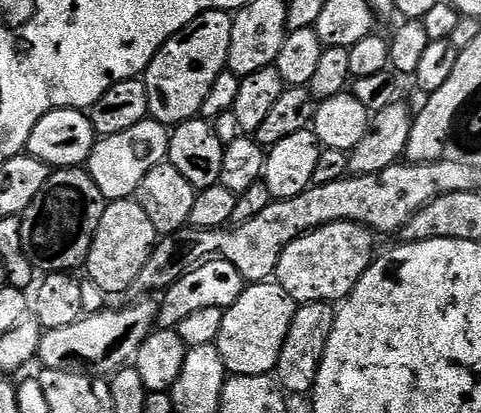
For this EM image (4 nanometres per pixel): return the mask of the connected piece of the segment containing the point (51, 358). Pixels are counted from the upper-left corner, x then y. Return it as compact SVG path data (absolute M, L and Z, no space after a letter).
M139 298L134 302L136 304L127 304L124 308L107 306L102 311L80 316L77 322L73 322L69 326L61 326L61 330L43 332L39 337L38 362L43 363L42 367L46 370L76 372L92 378L103 378L112 372L118 372L134 357L135 351L139 349L143 339L151 335L159 315L159 304L151 301L151 298Z

